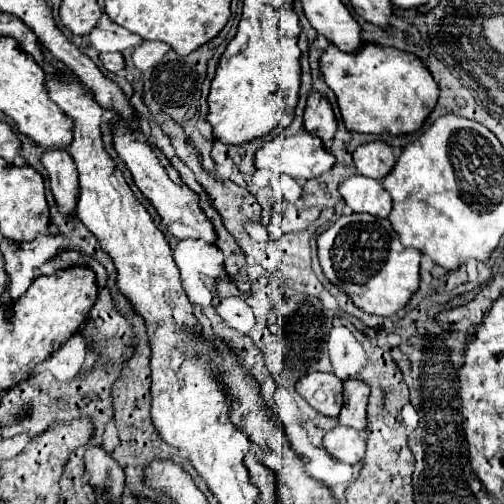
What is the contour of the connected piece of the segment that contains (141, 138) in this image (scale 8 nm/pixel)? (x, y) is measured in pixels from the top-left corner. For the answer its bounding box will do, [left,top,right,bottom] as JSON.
[113,122,217,244]

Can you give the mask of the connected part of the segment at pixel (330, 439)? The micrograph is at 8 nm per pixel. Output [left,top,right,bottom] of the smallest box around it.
[323,424,365,464]

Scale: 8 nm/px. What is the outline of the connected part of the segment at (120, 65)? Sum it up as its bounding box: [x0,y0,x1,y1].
[99,52,125,74]

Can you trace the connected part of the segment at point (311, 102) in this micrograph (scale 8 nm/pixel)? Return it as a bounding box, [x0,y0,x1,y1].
[303,92,337,148]

